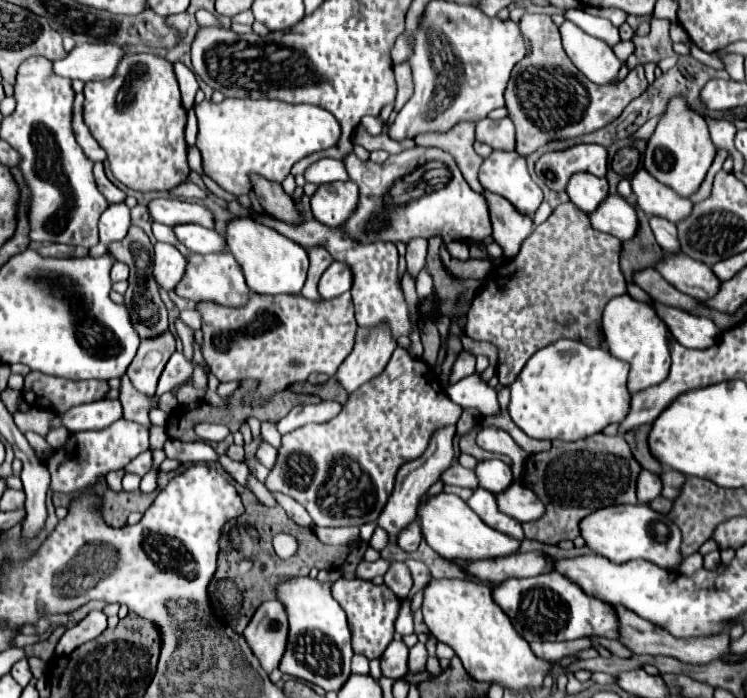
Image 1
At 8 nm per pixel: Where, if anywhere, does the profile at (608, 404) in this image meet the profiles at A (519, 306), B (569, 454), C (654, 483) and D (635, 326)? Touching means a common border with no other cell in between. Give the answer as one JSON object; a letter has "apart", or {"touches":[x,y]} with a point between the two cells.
{"A":{"touches":[548,345]},"B":{"touches":[577,439]},"C":"apart","D":{"touches":[628,372]}}

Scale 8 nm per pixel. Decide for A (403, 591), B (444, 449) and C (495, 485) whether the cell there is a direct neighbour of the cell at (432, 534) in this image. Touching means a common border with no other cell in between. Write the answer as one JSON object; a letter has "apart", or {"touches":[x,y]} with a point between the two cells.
{"A":"apart","B":{"touches":[417,509]},"C":"apart"}

